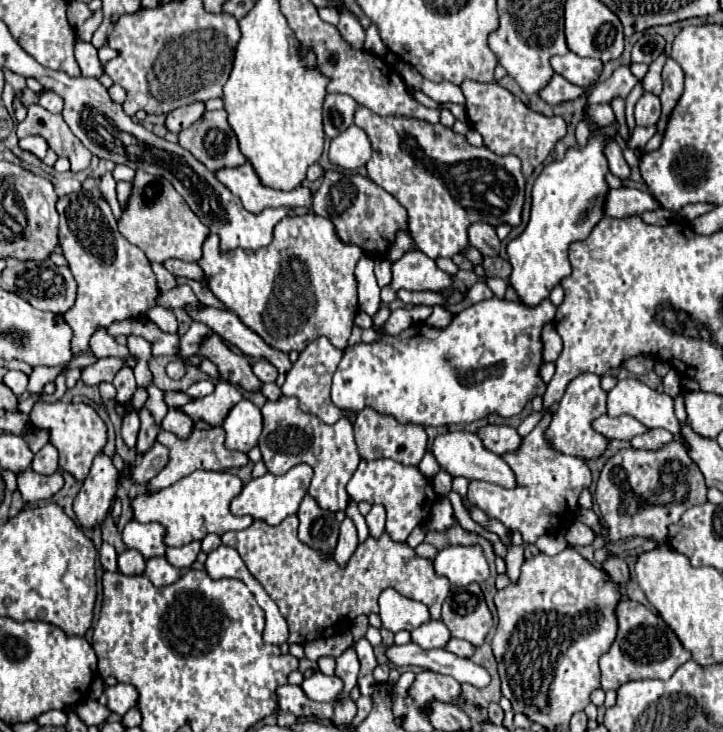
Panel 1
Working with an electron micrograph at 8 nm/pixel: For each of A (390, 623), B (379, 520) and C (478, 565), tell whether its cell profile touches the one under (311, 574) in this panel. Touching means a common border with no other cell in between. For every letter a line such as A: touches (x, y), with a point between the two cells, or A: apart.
A: touches (403, 596)
B: touches (378, 538)
C: touches (441, 575)

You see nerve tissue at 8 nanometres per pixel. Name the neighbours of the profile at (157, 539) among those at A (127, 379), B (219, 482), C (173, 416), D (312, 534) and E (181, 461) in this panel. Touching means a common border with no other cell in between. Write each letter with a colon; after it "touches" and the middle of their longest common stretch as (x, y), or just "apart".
A: apart
B: touches (155, 522)
C: apart
D: apart
E: apart

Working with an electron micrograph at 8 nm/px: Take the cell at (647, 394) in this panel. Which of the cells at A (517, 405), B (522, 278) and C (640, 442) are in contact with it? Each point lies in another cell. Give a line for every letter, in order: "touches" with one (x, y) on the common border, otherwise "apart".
A: apart
B: apart
C: touches (664, 428)

